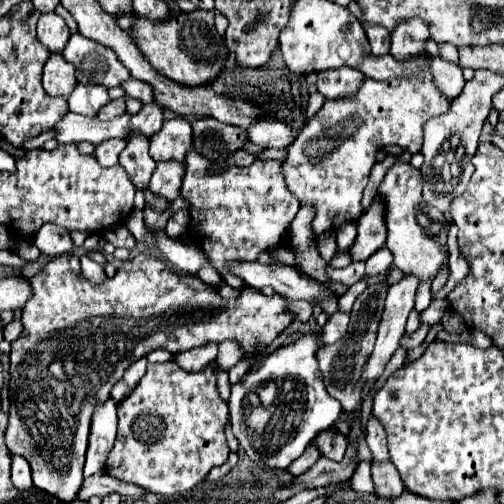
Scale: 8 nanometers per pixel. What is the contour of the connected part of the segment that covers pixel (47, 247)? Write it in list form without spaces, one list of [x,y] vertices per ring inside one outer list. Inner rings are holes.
[[[45,223],[45,227],[41,227],[41,231],[37,231],[33,243],[41,249],[41,253],[55,257],[55,255],[71,251],[73,243],[69,243],[69,239],[71,239],[69,231],[65,231],[63,227]]]

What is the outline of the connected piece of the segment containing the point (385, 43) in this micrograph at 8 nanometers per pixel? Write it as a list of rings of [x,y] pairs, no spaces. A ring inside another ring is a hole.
[[[363,23],[363,27],[365,27],[365,33],[367,33],[369,43],[371,43],[371,53],[375,57],[389,55],[391,33],[385,31],[385,27],[381,27],[381,25],[367,25],[367,23]]]

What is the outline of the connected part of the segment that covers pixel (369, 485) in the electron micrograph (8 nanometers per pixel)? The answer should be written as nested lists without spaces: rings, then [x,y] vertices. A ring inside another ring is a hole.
[[[362,461],[351,477],[351,486],[354,491],[373,493],[374,486],[371,476],[371,462]]]

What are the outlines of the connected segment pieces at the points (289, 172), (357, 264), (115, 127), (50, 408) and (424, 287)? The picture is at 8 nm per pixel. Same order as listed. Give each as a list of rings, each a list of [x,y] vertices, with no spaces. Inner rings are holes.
[[[427,73],[387,81],[365,79],[361,91],[353,99],[327,99],[287,147],[287,159],[281,163],[289,191],[301,205],[309,205],[315,213],[311,223],[313,233],[321,235],[347,221],[357,221],[363,215],[361,197],[377,149],[398,144],[404,151],[419,153],[423,143],[423,123],[443,115],[447,109],[449,99],[433,87]]]
[[[353,261],[349,267],[345,267],[345,269],[335,269],[335,267],[331,267],[331,265],[327,265],[327,275],[329,275],[329,279],[331,281],[335,281],[335,283],[343,283],[343,285],[353,285],[353,283],[357,283],[359,279],[363,279],[363,275],[365,275],[365,263],[363,261]]]
[[[129,111],[111,121],[99,121],[97,117],[89,119],[69,113],[55,125],[55,139],[59,143],[89,141],[93,145],[99,145],[107,139],[125,139],[125,127],[129,127],[129,117],[133,117]]]
[[[61,255],[61,257],[55,257],[53,261],[49,261],[33,279],[31,279],[31,289],[33,289],[33,297],[29,299],[29,303],[23,307],[23,333],[17,341],[11,343],[11,369],[9,369],[9,397],[11,397],[11,407],[9,407],[9,425],[7,425],[7,431],[5,431],[5,443],[7,443],[7,449],[13,453],[13,455],[21,455],[21,457],[13,457],[13,465],[11,465],[11,479],[13,479],[13,485],[17,489],[31,489],[33,485],[41,491],[47,491],[49,495],[61,499],[61,501],[73,501],[77,497],[77,491],[83,483],[83,463],[85,463],[85,451],[87,451],[87,439],[89,439],[89,429],[91,429],[91,415],[93,415],[93,409],[97,407],[99,401],[103,401],[103,395],[107,395],[109,399],[109,393],[113,389],[113,385],[123,377],[125,369],[135,363],[137,359],[145,357],[149,351],[153,349],[167,349],[171,353],[179,353],[179,351],[189,351],[197,345],[207,345],[207,343],[221,343],[225,339],[233,339],[233,341],[239,341],[243,345],[243,351],[245,353],[251,353],[253,349],[257,347],[267,347],[291,321],[293,317],[287,313],[287,303],[275,295],[275,297],[267,297],[259,291],[253,291],[251,287],[243,287],[241,291],[241,297],[235,301],[227,301],[219,295],[217,289],[213,289],[211,285],[203,283],[197,275],[177,275],[173,273],[163,261],[151,257],[151,255],[137,255],[135,259],[129,259],[125,261],[119,269],[117,269],[117,275],[107,279],[107,283],[101,283],[101,285],[93,285],[89,281],[83,279],[81,275],[81,269],[79,269],[79,257],[75,255]]]
[[[425,281],[425,283],[419,283],[419,287],[417,287],[415,309],[423,311],[429,307],[429,303],[431,303],[431,281]]]

